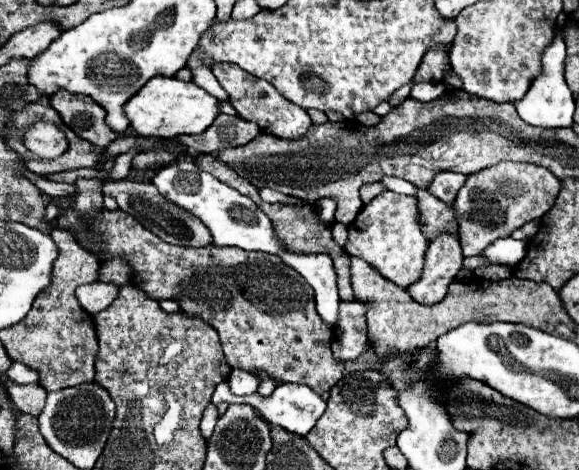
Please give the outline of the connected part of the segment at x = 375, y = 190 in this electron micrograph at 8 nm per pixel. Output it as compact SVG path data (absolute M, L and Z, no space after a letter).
M367 183L361 187L361 201L363 205L367 205L373 197L377 197L381 191L385 191L385 187L381 183Z

